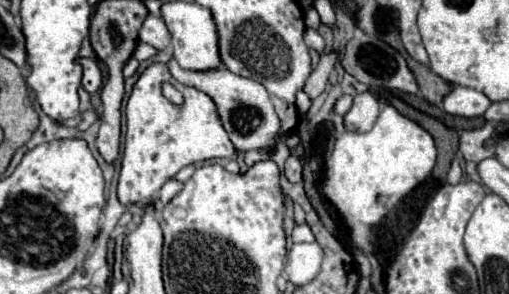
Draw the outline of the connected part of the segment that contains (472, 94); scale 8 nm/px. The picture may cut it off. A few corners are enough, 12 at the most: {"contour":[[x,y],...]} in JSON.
{"contour":[[453,87],[443,101],[447,113],[481,117],[487,95],[469,87]]}

